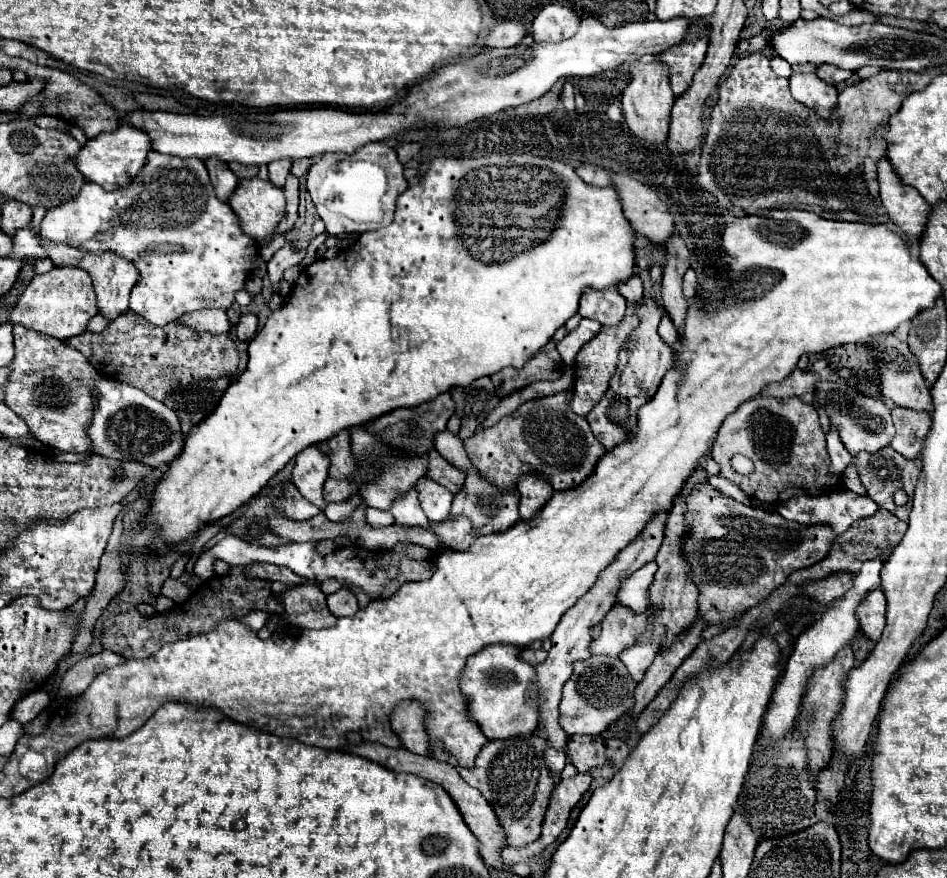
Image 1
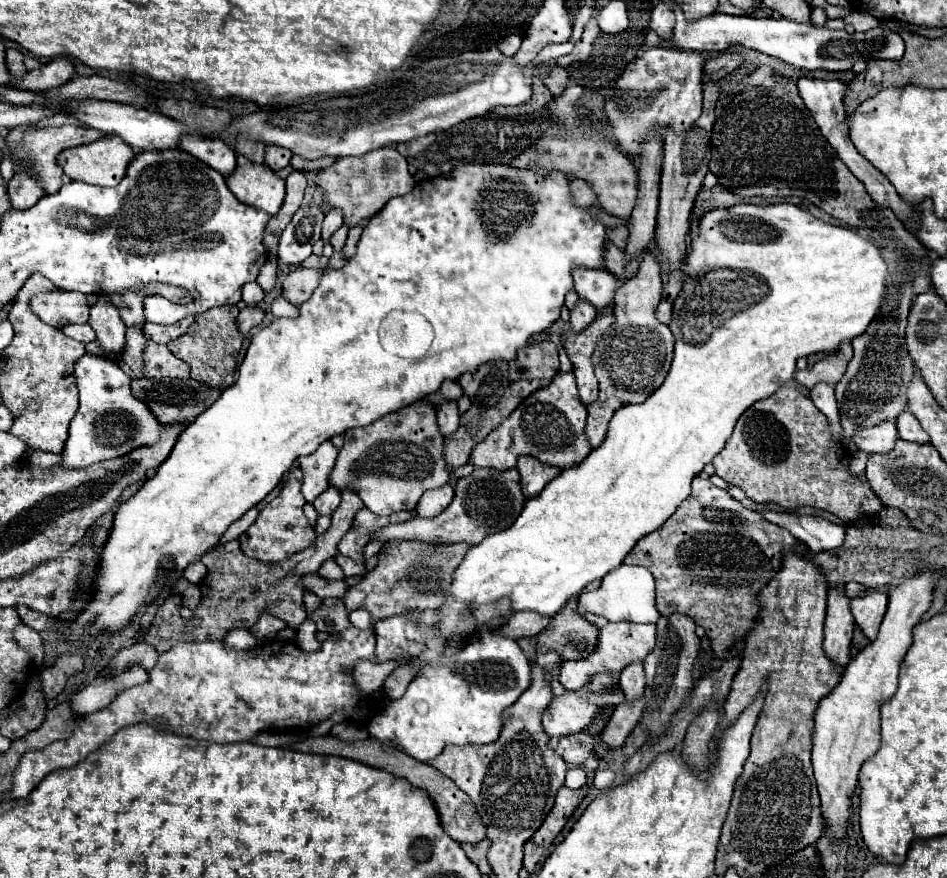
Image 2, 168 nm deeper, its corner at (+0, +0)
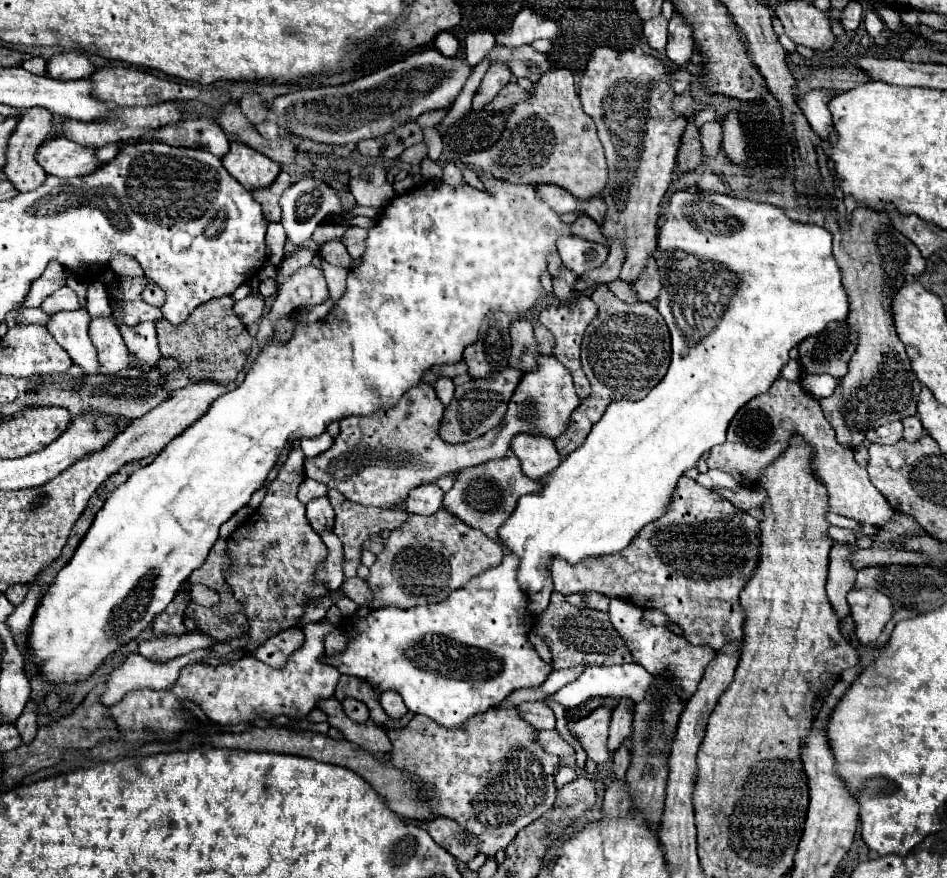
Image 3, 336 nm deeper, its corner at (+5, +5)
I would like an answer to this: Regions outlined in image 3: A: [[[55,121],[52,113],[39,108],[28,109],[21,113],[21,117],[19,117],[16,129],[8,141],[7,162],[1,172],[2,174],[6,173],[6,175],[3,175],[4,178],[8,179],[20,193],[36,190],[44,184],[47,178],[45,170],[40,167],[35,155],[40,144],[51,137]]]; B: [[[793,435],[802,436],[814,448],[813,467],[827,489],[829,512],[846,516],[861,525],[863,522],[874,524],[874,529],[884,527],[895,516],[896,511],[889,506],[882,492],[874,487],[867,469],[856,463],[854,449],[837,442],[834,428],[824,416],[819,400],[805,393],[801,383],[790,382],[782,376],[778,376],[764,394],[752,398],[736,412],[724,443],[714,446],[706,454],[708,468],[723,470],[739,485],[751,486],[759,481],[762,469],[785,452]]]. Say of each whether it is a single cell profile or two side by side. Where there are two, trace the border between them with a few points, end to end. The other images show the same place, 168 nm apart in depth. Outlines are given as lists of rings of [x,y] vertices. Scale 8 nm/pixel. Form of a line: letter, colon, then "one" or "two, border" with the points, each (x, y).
A: one
B: one

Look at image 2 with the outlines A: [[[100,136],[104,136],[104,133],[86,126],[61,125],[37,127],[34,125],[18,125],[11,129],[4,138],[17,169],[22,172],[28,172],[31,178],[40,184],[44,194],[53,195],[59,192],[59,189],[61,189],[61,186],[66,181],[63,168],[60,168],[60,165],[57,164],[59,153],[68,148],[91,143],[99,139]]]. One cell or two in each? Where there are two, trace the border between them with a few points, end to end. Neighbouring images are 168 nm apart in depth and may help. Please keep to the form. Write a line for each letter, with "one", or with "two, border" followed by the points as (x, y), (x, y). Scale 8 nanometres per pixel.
A: one

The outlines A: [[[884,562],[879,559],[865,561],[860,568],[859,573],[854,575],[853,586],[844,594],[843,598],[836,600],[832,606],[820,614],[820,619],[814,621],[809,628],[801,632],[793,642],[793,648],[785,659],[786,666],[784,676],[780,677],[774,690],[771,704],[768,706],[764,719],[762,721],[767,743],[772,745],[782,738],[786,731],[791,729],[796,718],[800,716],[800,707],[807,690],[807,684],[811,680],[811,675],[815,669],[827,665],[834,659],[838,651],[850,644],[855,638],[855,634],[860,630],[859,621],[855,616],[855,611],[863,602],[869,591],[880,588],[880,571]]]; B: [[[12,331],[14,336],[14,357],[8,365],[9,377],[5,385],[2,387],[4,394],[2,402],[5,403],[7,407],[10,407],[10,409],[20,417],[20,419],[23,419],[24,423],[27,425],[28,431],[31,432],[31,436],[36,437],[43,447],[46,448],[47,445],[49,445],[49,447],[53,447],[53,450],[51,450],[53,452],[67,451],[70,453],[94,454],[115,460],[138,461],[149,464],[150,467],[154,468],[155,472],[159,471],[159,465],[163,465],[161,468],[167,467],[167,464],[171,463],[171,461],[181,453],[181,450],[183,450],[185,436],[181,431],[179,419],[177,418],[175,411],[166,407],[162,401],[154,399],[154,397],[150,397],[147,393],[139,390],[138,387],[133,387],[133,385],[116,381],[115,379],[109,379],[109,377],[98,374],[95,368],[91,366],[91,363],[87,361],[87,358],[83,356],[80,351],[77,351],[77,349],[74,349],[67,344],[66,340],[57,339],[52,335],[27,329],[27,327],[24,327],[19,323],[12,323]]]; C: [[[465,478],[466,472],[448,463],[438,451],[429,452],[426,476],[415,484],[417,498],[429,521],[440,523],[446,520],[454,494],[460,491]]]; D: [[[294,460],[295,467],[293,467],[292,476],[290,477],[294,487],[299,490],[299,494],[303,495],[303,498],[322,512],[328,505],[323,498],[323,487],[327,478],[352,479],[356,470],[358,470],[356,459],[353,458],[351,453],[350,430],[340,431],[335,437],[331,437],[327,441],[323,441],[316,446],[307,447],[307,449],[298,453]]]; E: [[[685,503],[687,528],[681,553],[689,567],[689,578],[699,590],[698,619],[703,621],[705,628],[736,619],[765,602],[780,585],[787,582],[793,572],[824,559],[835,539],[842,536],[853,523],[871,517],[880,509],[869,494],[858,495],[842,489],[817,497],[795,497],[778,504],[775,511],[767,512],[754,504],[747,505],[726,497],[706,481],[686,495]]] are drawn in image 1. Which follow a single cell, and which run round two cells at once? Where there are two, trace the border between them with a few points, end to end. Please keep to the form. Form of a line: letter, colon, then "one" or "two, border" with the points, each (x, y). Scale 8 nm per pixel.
A: one
B: two, border (97, 373), (92, 386), (92, 414), (84, 429), (90, 441), (92, 453)
C: two, border (425, 476), (429, 476), (439, 482), (453, 494)
D: two, border (315, 446), (328, 456), (330, 462), (327, 473), (328, 477)
E: two, border (775, 510), (783, 517), (801, 524), (822, 523), (828, 526), (836, 537)

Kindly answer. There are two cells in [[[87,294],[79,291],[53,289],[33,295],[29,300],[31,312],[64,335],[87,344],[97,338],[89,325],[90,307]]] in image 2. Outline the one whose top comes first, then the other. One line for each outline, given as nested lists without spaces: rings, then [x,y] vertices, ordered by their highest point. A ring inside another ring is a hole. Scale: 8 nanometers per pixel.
[[[53,289],[33,295],[29,300],[31,312],[55,329],[69,324],[89,322],[90,307],[87,294],[79,291]]]
[[[89,323],[85,324],[69,324],[66,327],[61,328],[61,332],[71,339],[80,341],[80,343],[87,344],[90,341],[94,341],[97,338],[95,330],[92,329]]]

